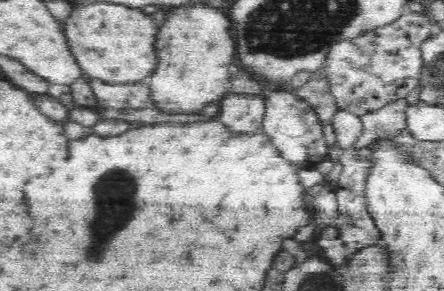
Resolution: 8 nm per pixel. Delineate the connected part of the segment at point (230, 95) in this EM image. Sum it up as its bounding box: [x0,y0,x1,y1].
[218,92,265,131]

